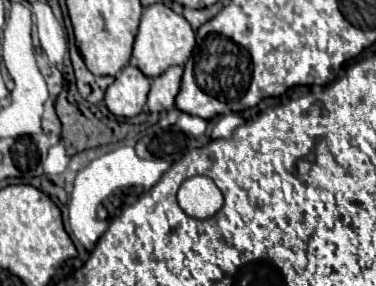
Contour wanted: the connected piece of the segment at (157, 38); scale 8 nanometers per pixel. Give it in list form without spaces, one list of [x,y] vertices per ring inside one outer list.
[[[155,3],[143,9],[139,33],[133,45],[133,59],[135,59],[135,65],[147,77],[153,79],[173,65],[185,65],[193,47],[195,47],[195,31],[191,29],[191,25],[185,21],[183,15],[177,15],[173,9],[169,9],[163,3]]]

